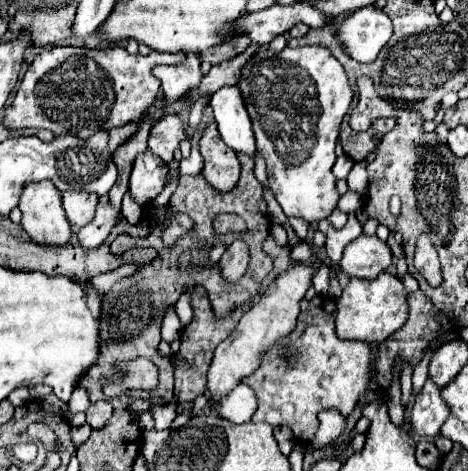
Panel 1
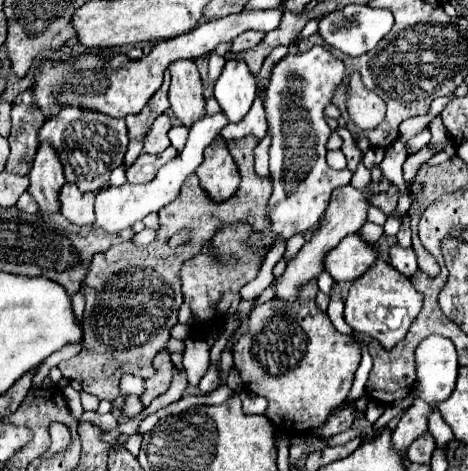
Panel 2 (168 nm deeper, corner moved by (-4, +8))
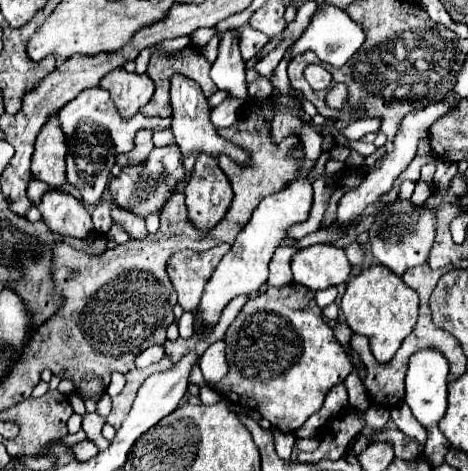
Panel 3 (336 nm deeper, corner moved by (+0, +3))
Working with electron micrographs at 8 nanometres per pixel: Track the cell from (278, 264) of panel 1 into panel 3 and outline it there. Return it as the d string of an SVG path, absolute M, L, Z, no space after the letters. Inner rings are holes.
M220 243L208 251L186 249L170 257L168 275L184 311L193 312L200 305L204 287L228 249L228 243Z

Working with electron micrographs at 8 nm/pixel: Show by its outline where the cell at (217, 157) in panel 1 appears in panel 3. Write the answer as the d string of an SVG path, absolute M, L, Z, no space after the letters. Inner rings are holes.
M204 153L198 155L184 193L188 215L198 229L212 229L212 225L224 217L234 197L232 185L224 171L216 165L216 159Z

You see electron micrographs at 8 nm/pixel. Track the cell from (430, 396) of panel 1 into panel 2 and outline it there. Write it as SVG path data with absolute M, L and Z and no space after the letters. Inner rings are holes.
M420 398L404 412L392 432L392 448L396 452L404 452L420 434L428 430L428 412L432 412L432 408Z

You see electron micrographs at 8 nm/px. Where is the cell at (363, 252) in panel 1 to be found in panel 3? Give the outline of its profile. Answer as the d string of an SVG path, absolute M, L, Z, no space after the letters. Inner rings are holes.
M312 245L296 251L292 259L294 283L306 285L312 291L340 285L348 279L352 265L342 247Z

